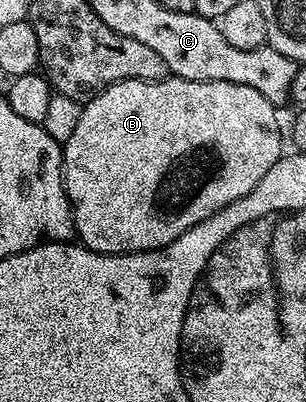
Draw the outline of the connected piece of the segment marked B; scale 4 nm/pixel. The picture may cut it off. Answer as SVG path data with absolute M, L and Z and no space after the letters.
M121 80L90 97L82 104L80 122L76 122L72 138L62 144L62 177L66 183L70 209L74 212L74 230L82 247L108 256L122 256L125 252L151 252L168 246L180 238L180 234L204 222L204 218L212 218L212 214L224 210L224 206L244 198L284 155L282 132L278 129L278 116L274 112L277 112L275 105L270 104L264 94L252 90L252 86L219 80Z

